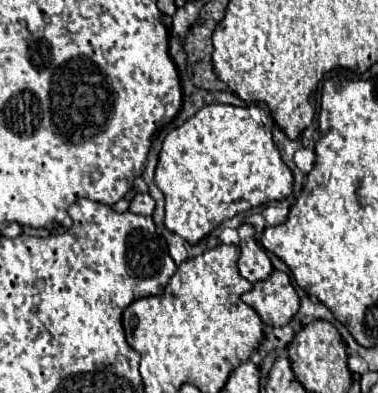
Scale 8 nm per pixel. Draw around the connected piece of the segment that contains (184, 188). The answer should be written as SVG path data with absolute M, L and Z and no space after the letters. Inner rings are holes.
M209 104L191 116L183 126L171 130L163 140L155 170L155 184L165 194L165 228L179 234L189 244L197 244L203 236L235 214L265 202L285 200L293 192L293 174L273 144L274 127L272 119L258 105Z

